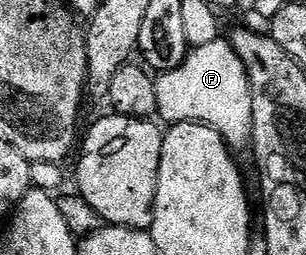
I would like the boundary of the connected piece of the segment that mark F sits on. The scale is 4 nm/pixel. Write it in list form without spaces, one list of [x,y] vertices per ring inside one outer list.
[[[219,38],[216,42],[208,42],[208,46],[190,48],[186,61],[174,72],[161,73],[154,85],[159,121],[166,120],[167,125],[206,124],[222,135],[222,140],[234,154],[251,147],[254,119],[250,79],[229,39]]]

